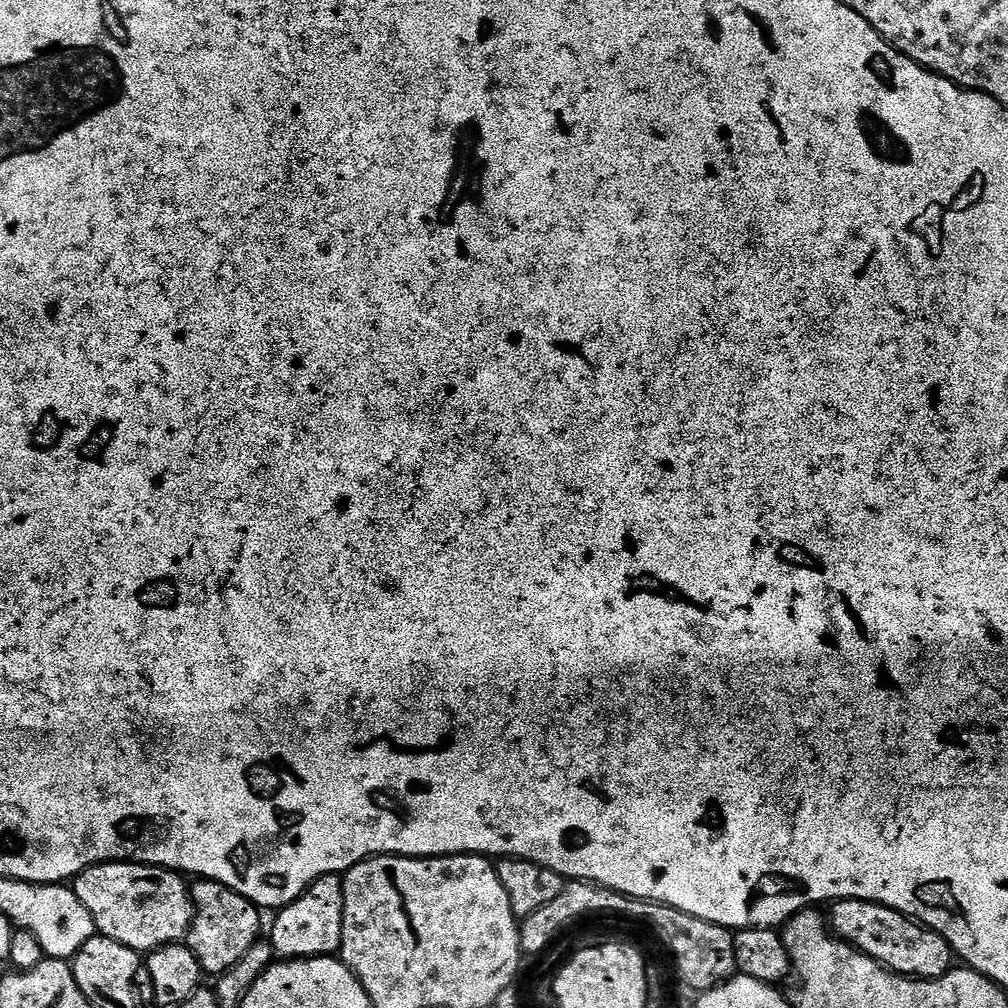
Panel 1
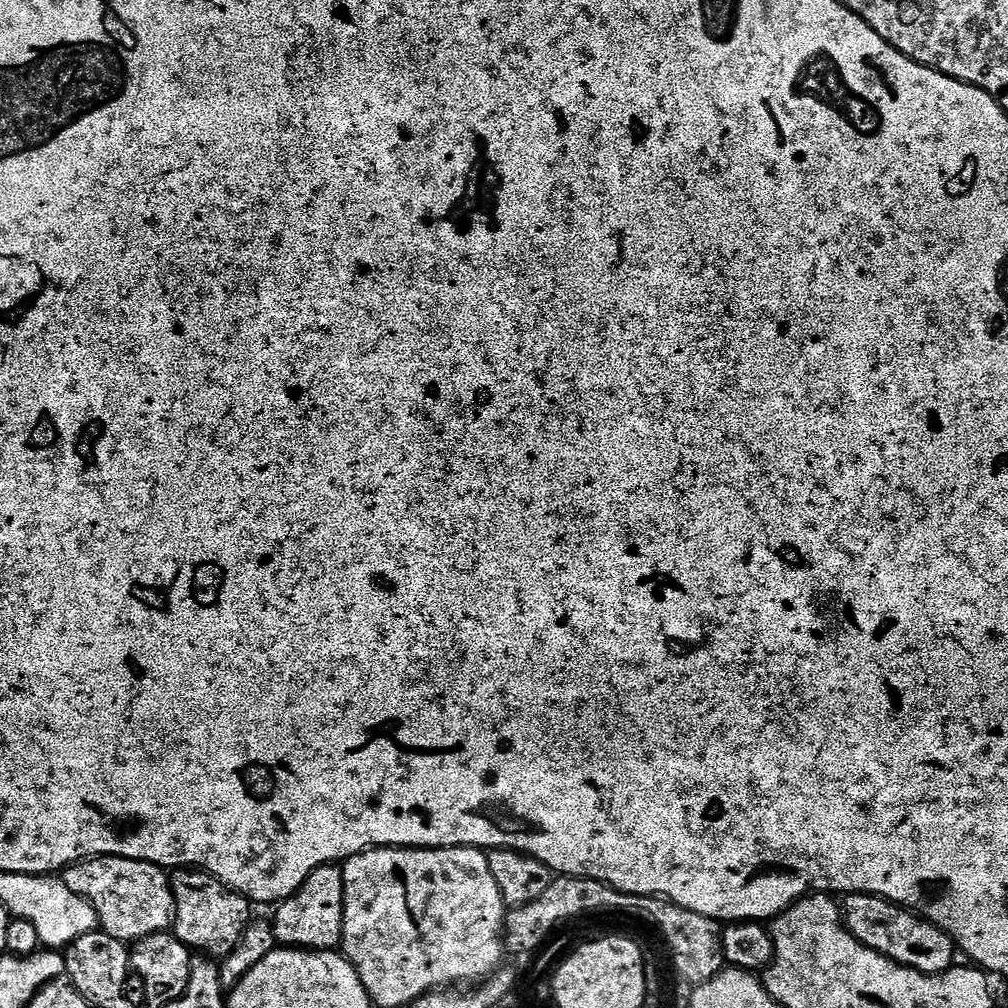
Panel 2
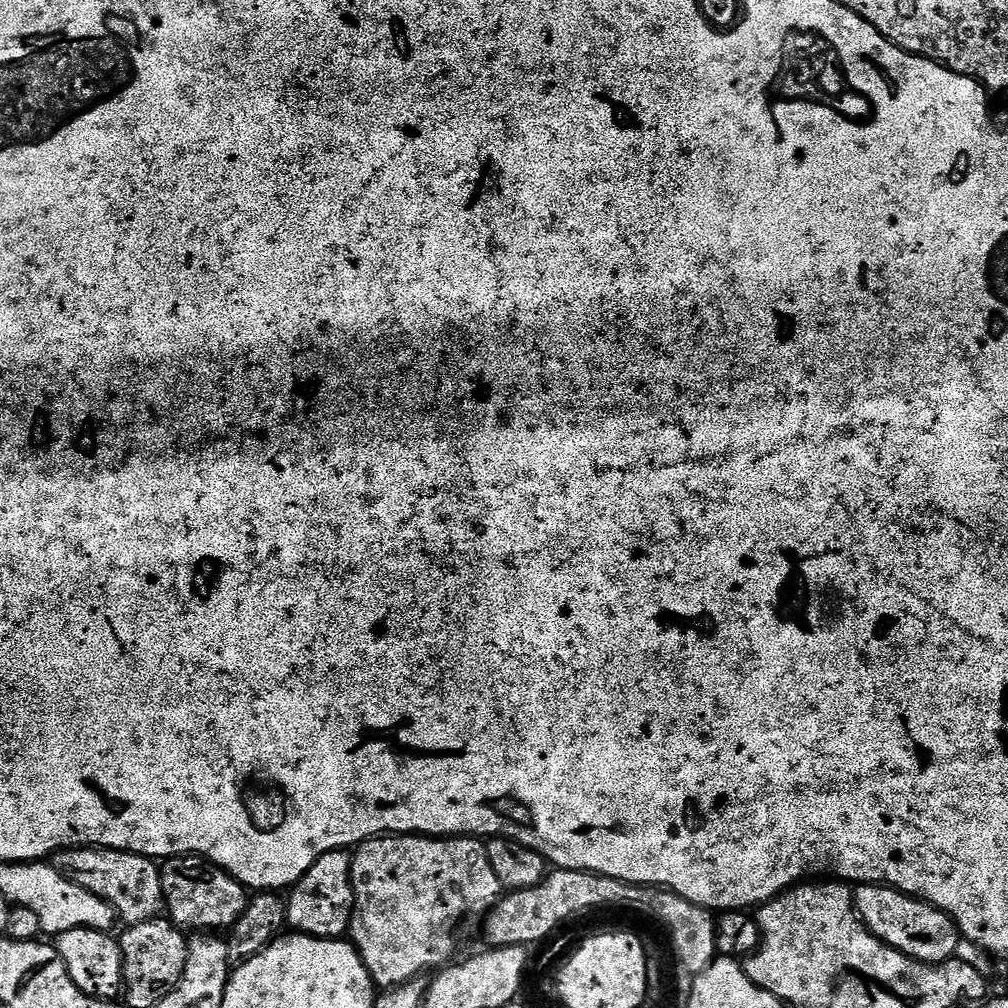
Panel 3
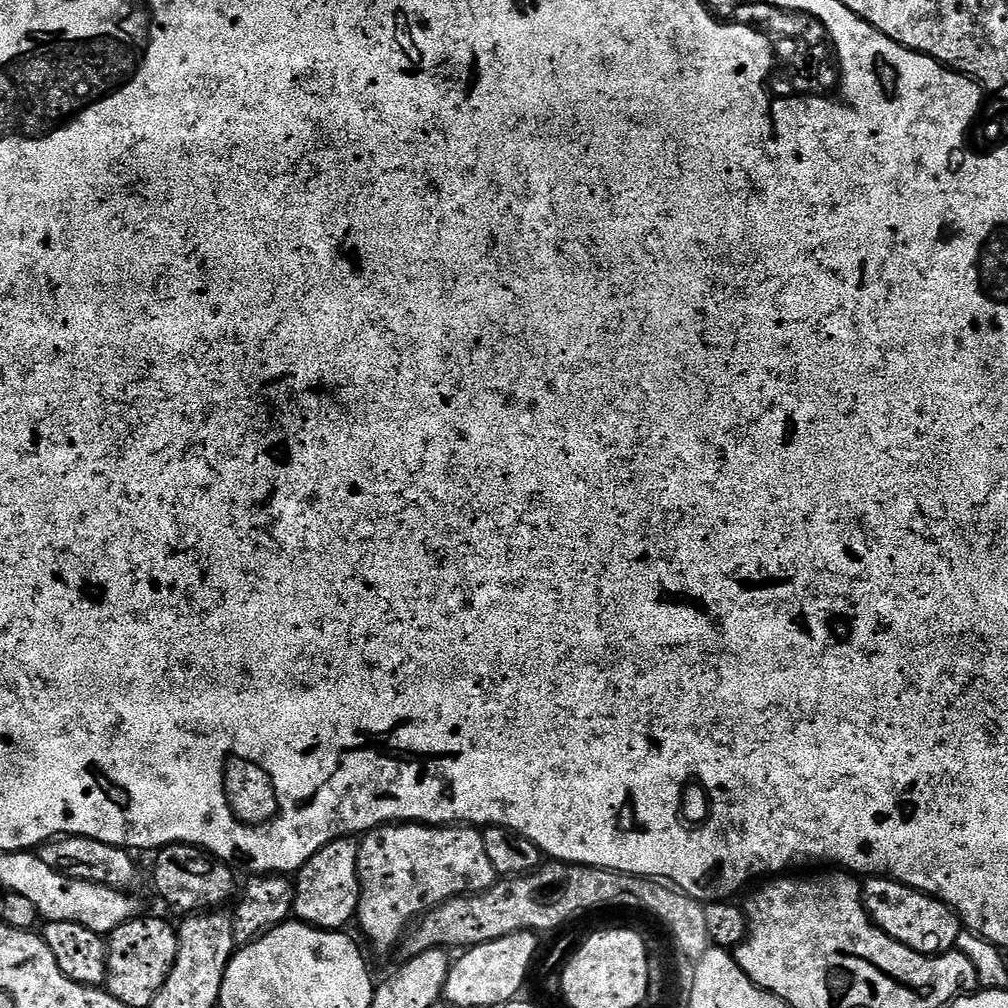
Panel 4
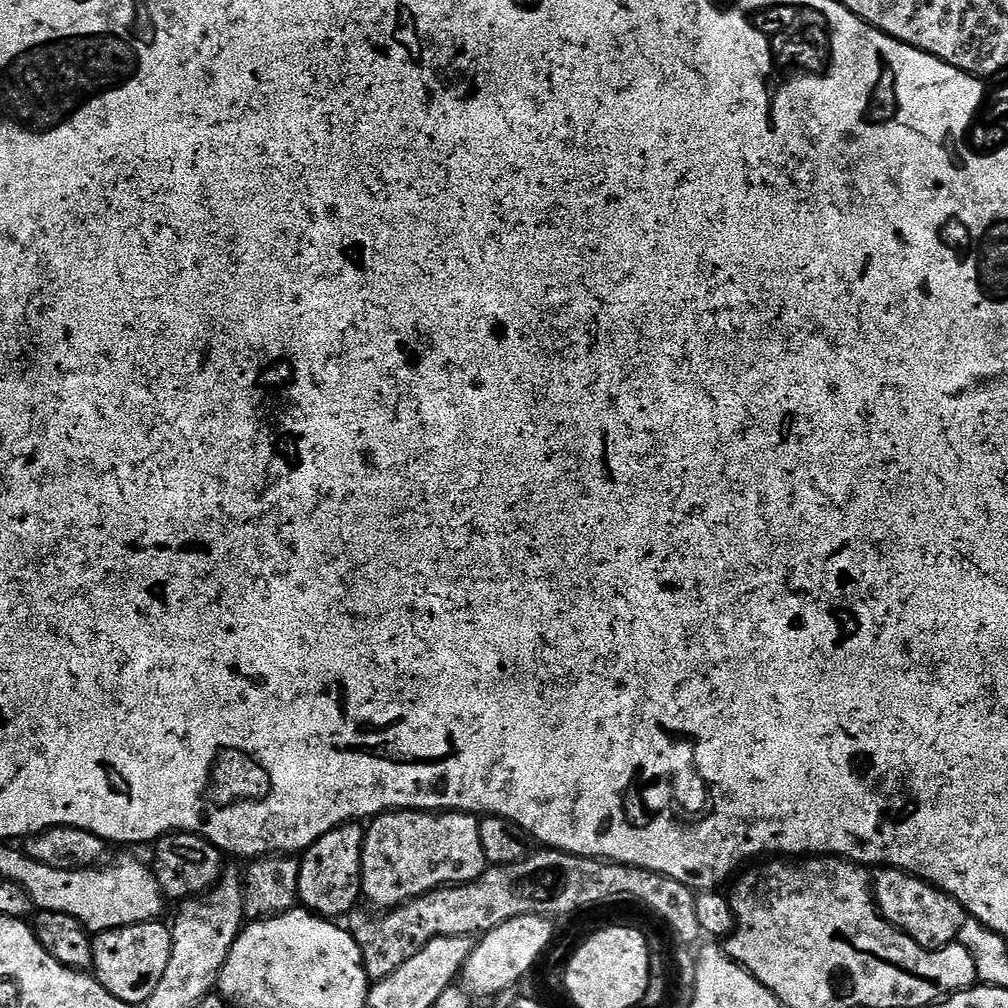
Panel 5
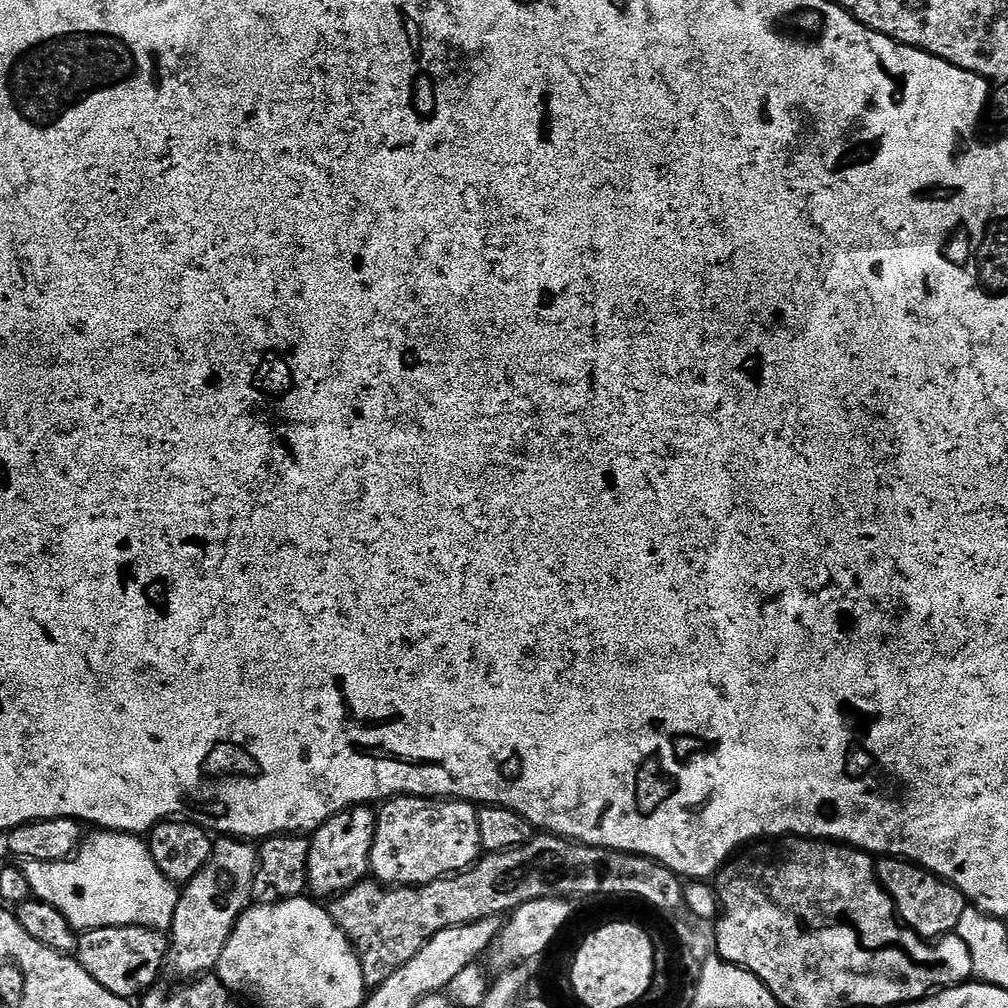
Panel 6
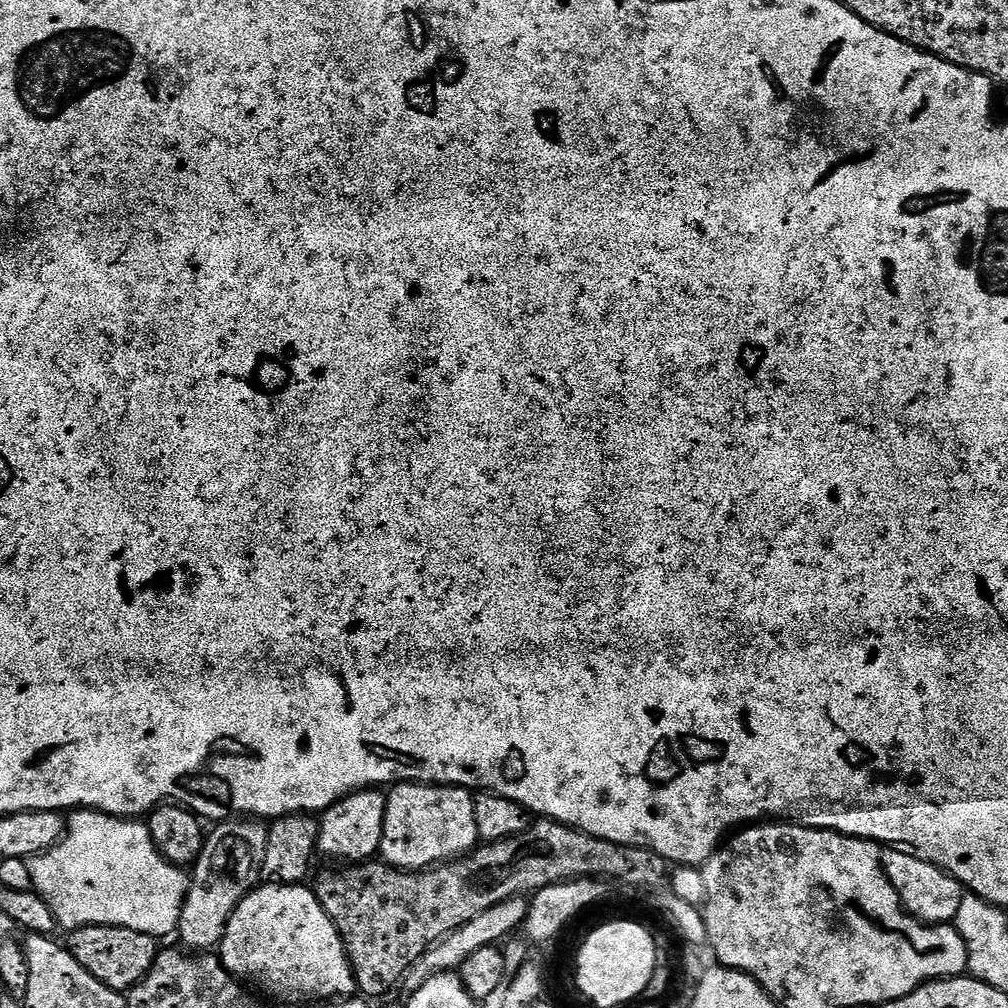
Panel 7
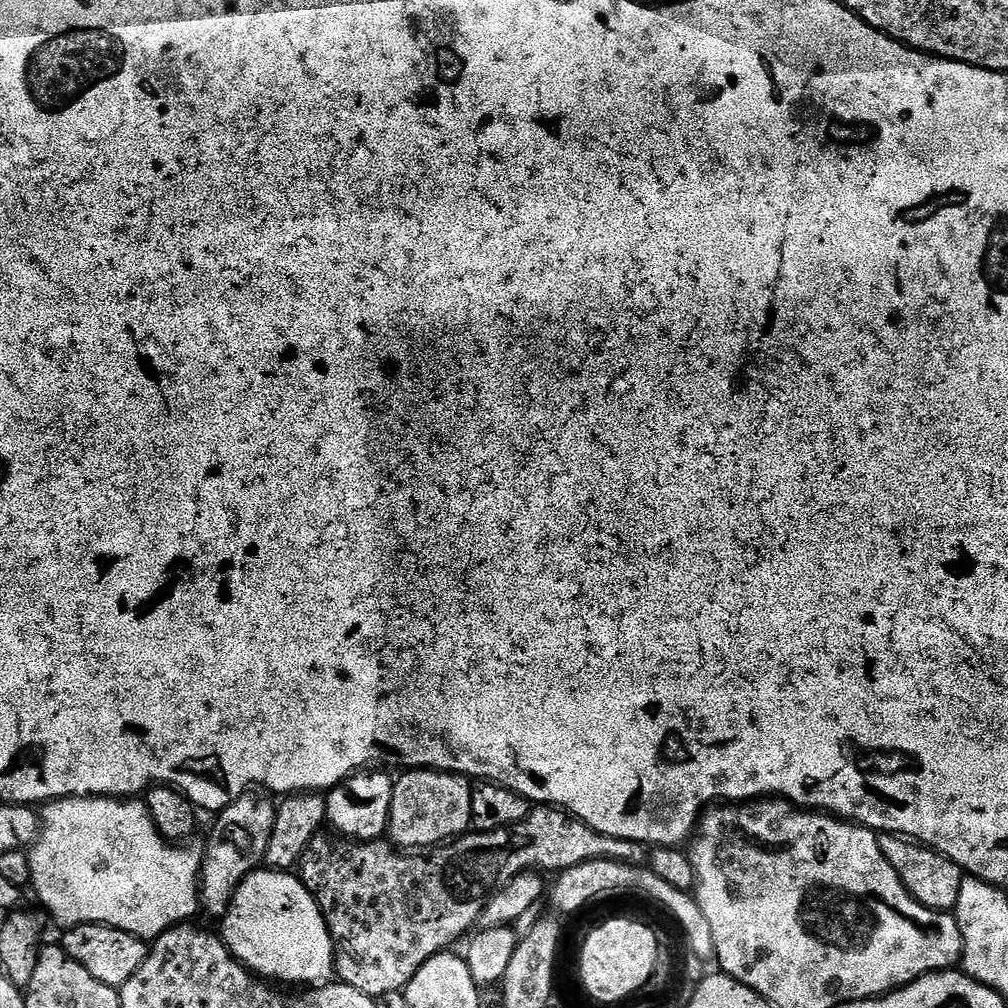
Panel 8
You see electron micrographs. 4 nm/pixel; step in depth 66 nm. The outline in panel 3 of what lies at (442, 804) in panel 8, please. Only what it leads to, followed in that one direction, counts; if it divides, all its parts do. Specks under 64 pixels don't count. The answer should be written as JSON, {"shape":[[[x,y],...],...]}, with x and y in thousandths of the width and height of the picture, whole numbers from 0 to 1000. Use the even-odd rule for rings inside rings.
{"shape":[[[386,827],[371,829],[361,834],[352,842],[349,849],[349,878],[351,879],[351,903],[349,904],[349,919],[347,922],[347,936],[353,939],[353,945],[359,950],[363,962],[369,968],[370,977],[374,981],[384,982],[394,980],[404,972],[414,971],[424,960],[436,961],[449,951],[452,944],[452,929],[448,924],[459,915],[463,909],[479,910],[496,893],[498,882],[494,875],[494,867],[486,860],[484,838],[479,832],[471,829],[398,829]]]}

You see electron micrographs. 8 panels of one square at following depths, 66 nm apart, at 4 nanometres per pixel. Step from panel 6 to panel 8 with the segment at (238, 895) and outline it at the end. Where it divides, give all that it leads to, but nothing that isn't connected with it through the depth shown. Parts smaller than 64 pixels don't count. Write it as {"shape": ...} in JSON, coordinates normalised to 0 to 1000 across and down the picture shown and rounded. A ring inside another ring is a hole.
{"shape":[[[243,788],[213,811],[214,818],[206,829],[206,838],[200,841],[198,854],[198,892],[201,904],[214,911],[221,910],[230,897],[239,875],[262,857],[268,827],[272,827],[275,799],[261,789]]]}

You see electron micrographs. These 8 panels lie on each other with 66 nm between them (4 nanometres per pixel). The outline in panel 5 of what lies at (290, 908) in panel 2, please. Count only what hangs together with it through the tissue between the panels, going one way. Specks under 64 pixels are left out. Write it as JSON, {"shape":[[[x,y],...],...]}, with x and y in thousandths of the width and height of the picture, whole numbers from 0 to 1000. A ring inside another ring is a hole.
{"shape":[[[356,816],[337,817],[327,827],[319,827],[297,850],[297,896],[306,904],[322,911],[344,910],[359,893],[359,843],[362,822]]]}

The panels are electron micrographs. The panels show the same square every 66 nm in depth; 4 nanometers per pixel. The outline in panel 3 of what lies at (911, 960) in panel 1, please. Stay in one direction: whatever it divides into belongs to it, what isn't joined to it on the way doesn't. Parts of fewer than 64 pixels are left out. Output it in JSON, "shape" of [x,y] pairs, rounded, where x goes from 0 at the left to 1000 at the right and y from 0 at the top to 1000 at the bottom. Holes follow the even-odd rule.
{"shape":[[[855,877],[848,882],[849,906],[861,921],[862,925],[900,948],[914,952],[916,956],[934,956],[945,951],[954,932],[952,922],[935,903],[917,893],[910,893],[883,881],[879,877]]]}

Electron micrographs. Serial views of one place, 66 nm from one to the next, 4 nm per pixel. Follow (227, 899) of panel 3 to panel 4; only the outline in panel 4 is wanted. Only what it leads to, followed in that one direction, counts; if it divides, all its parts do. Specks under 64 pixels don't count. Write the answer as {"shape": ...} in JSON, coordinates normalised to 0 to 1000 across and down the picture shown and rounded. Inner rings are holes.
{"shape":[[[170,837],[158,842],[154,849],[151,873],[155,876],[155,885],[173,904],[179,905],[178,907],[197,907],[214,903],[222,899],[218,897],[224,896],[226,892],[229,894],[235,888],[236,873],[234,877],[230,870],[231,862],[201,841],[193,841],[191,837]]]}

